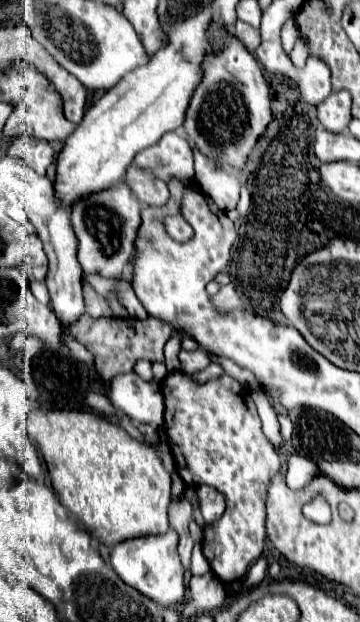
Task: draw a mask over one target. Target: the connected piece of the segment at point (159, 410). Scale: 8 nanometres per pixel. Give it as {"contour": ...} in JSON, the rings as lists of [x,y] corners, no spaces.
{"contour":[[[120,374],[110,382],[110,402],[134,422],[162,426],[164,398],[158,382],[146,382],[138,374]]]}

